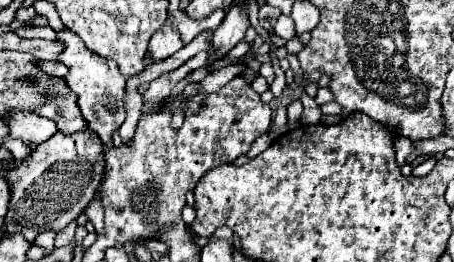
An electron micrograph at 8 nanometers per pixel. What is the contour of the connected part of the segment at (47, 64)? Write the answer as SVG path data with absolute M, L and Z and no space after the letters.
M34 58L33 61L39 66L40 70L49 76L63 78L67 75L68 68L55 61L45 61Z

